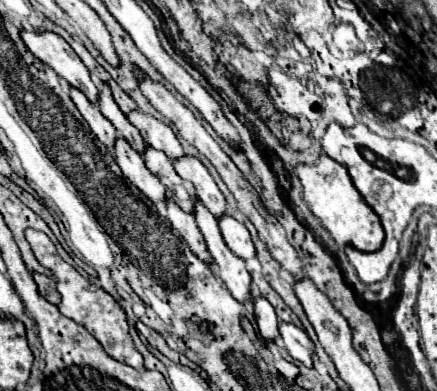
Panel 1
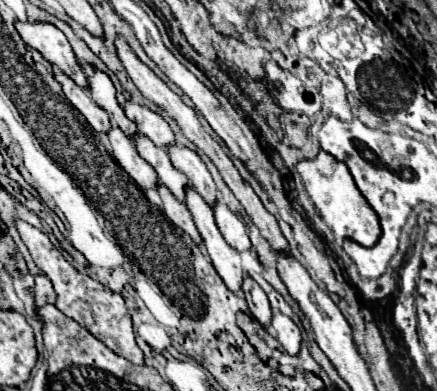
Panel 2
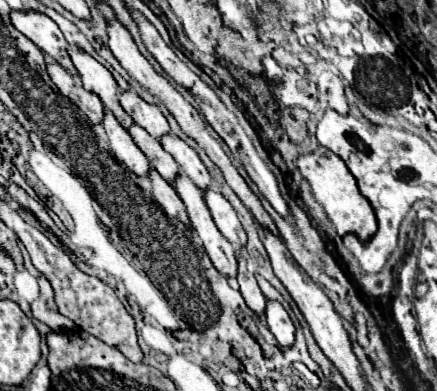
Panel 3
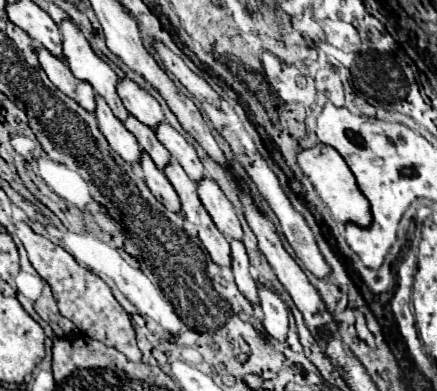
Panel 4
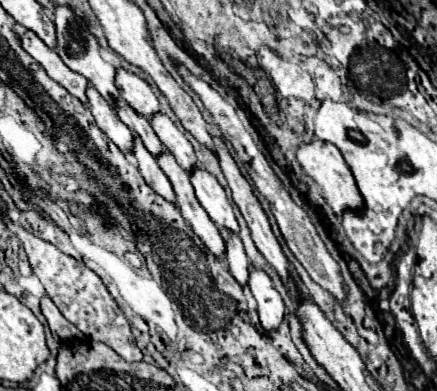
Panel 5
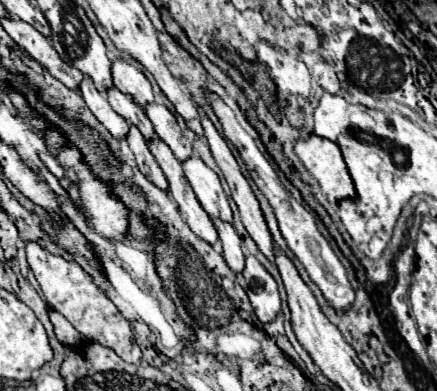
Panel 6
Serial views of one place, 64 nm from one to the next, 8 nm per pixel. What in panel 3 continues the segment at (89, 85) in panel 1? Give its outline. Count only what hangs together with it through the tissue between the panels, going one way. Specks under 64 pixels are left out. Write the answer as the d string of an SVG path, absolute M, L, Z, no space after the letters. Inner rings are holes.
M12 12L12 24L46 56L50 56L50 60L58 62L64 70L78 78L78 72L68 56L68 42L54 20L40 12Z

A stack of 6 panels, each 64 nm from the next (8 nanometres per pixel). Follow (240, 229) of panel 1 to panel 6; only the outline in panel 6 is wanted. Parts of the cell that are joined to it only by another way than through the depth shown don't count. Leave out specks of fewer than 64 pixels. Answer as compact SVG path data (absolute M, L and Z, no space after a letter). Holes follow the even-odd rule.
M192 156L184 162L184 174L210 218L218 218L232 224L232 210L228 198L220 186L220 178L214 170L210 170L200 158Z

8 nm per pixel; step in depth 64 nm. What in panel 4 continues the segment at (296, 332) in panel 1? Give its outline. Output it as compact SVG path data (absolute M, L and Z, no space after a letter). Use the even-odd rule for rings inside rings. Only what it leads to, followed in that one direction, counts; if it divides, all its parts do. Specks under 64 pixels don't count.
M258 286L258 294L260 294L260 306L262 306L262 312L264 312L264 328L266 332L284 342L286 340L286 334L288 334L288 310L284 306L284 302L280 300L278 294L274 294L272 290L264 288L264 286Z

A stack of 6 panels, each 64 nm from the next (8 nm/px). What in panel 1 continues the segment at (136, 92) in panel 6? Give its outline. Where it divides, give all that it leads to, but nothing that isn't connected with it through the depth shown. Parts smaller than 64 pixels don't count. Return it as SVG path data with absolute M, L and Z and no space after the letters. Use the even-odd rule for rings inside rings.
M130 112L128 114L128 120L130 124L134 124L140 132L140 136L144 138L144 142L154 148L154 150L162 150L172 162L182 158L184 156L184 150L182 150L182 144L178 142L178 138L174 136L172 128L166 126L164 122L152 118L152 116L146 116L142 112Z

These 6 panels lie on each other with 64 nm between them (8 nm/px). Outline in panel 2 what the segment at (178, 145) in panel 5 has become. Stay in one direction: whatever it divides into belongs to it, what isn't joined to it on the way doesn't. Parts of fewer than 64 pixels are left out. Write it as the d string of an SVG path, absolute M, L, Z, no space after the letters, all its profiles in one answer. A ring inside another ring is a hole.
M172 146L168 148L170 160L176 170L180 170L184 176L188 176L192 188L206 200L208 206L216 204L220 198L220 192L216 190L216 184L206 168L206 164L200 160L200 156L188 148Z

